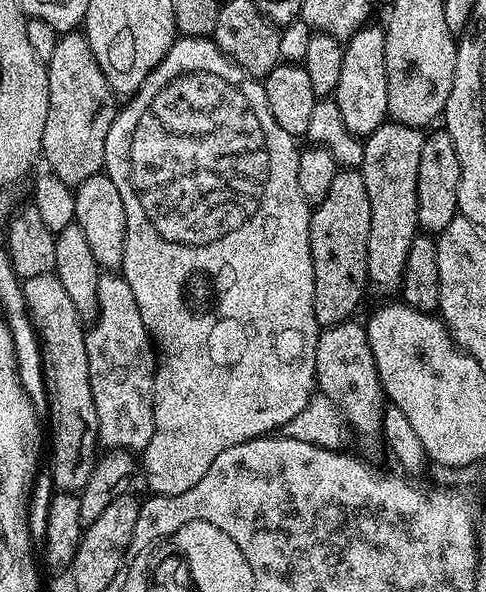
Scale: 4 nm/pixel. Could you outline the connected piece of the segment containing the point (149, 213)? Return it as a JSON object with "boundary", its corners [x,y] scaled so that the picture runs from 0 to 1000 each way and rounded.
{"boundary":[[[370,61],[350,78],[350,84],[325,105],[325,111],[292,139],[292,145],[261,171],[263,176],[245,184],[226,213],[226,226],[218,226],[218,260],[214,262],[212,289],[243,314],[243,328],[251,333],[251,348],[259,348],[259,416],[255,417],[255,434],[247,444],[245,458],[267,476],[267,490],[276,495],[276,510],[284,510],[284,530],[292,530],[292,544],[300,551],[305,566],[311,568],[319,593],[325,596],[321,611],[321,637],[317,639],[317,666],[313,667],[313,684],[317,686],[317,733],[309,740],[305,752],[296,755],[292,765],[292,797],[305,802],[305,818],[313,823],[311,829],[323,838],[356,838],[358,834],[383,834],[391,821],[401,821],[416,809],[416,801],[432,794],[432,785],[440,782],[440,774],[457,767],[457,760],[473,760],[473,753],[490,753],[508,743],[529,743],[535,736],[549,736],[582,725],[597,706],[607,706],[630,693],[638,672],[652,660],[650,652],[650,579],[663,559],[646,537],[646,443],[638,429],[638,346],[613,321],[613,267],[617,265],[617,250],[613,248],[611,231],[599,230],[572,206],[564,206],[564,193],[556,193],[556,179],[547,172],[543,144],[529,130],[516,128],[498,111],[481,106],[471,95],[444,76],[442,66],[426,61]]]}

